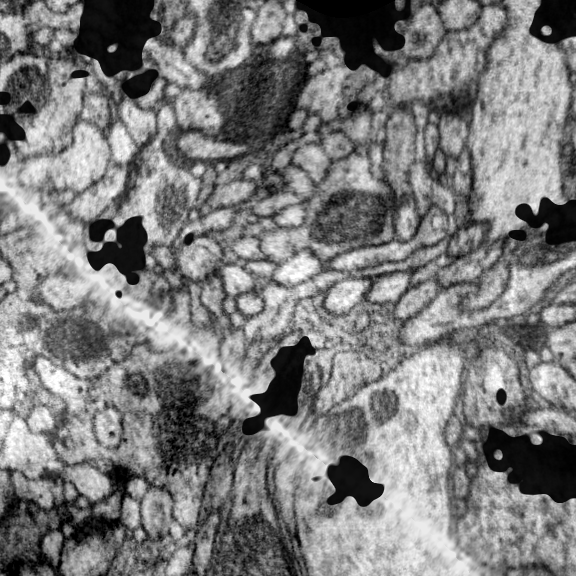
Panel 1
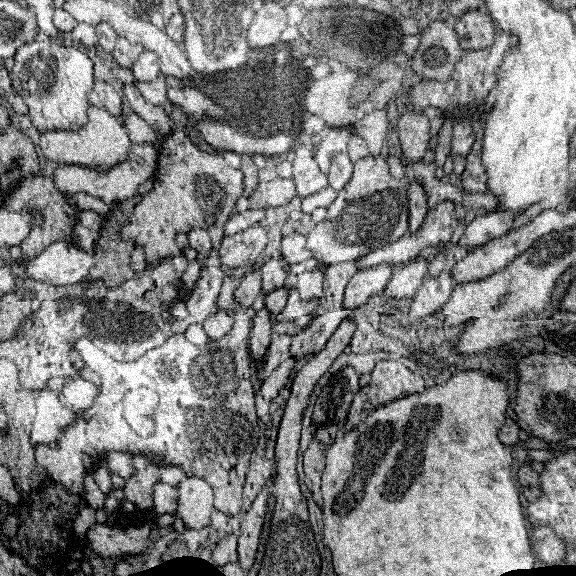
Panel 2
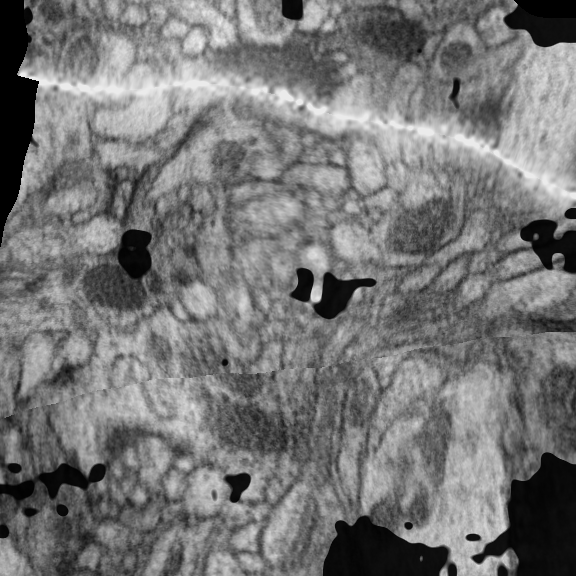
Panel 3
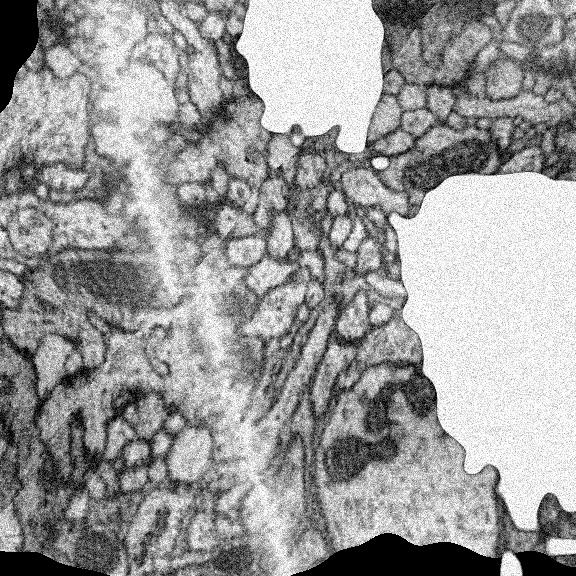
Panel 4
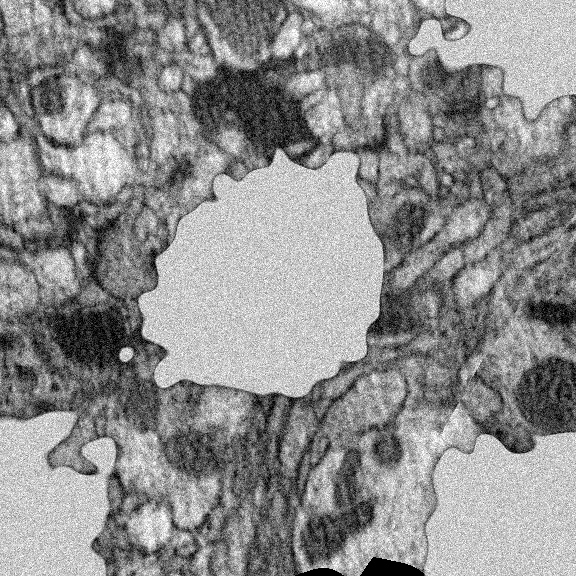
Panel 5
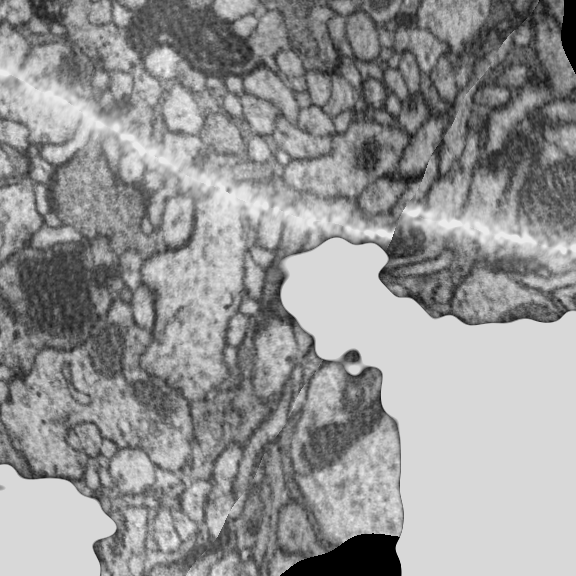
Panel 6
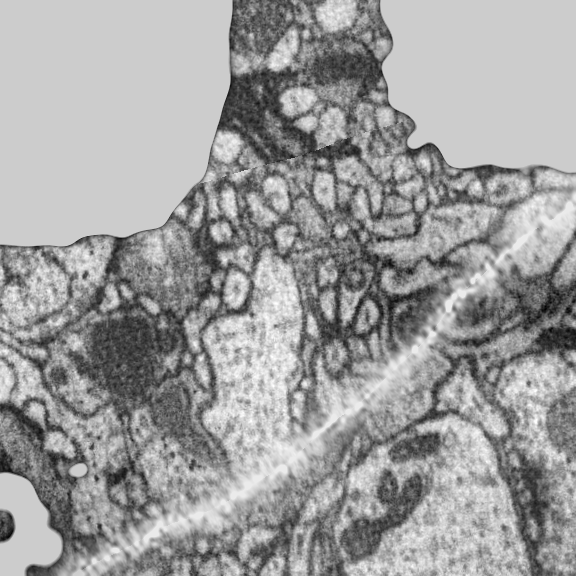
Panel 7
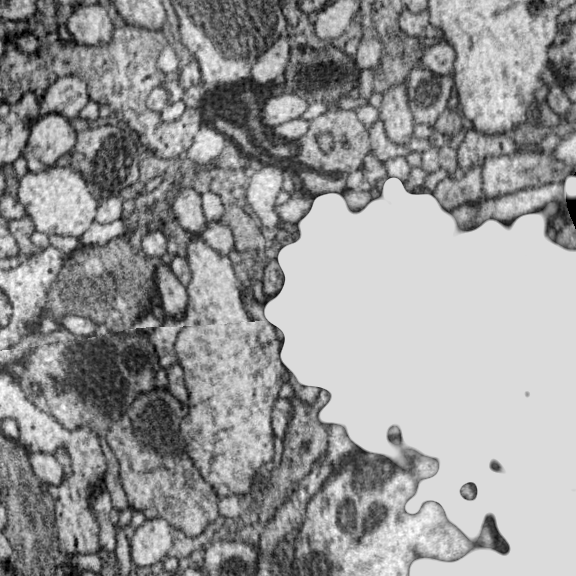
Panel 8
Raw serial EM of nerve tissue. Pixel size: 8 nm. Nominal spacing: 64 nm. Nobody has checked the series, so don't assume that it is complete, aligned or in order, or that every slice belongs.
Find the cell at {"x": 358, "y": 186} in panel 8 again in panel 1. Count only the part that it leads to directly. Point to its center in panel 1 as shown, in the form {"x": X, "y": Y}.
{"x": 337, "y": 144}

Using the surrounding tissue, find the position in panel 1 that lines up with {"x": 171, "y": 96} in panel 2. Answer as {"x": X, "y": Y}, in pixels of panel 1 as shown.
{"x": 160, "y": 103}

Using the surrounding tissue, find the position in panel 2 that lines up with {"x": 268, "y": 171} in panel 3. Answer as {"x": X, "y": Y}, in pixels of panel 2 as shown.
{"x": 242, "y": 201}

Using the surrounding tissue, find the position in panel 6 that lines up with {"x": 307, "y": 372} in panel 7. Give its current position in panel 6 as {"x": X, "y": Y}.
{"x": 252, "y": 301}

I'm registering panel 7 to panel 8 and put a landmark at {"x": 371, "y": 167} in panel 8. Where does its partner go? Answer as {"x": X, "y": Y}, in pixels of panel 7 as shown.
{"x": 421, "y": 154}

